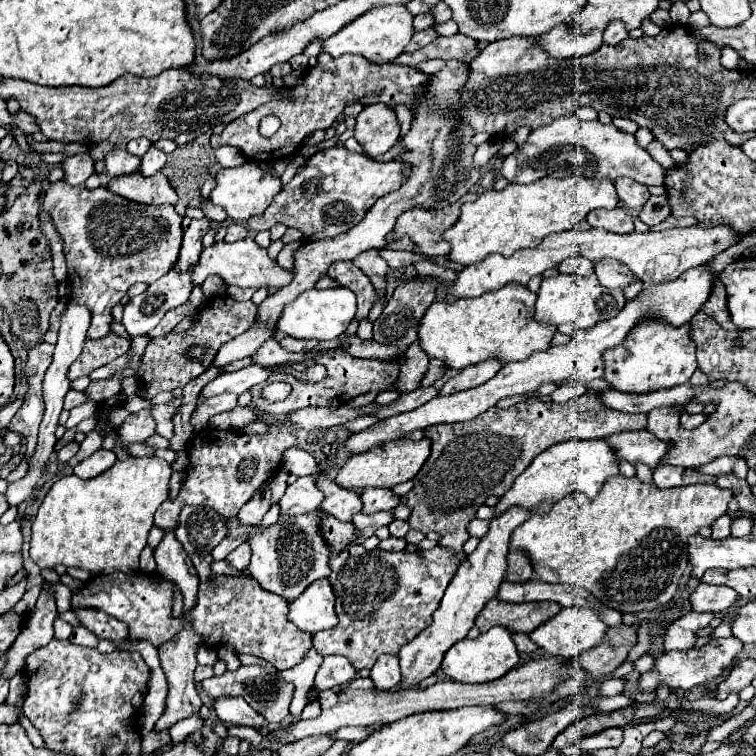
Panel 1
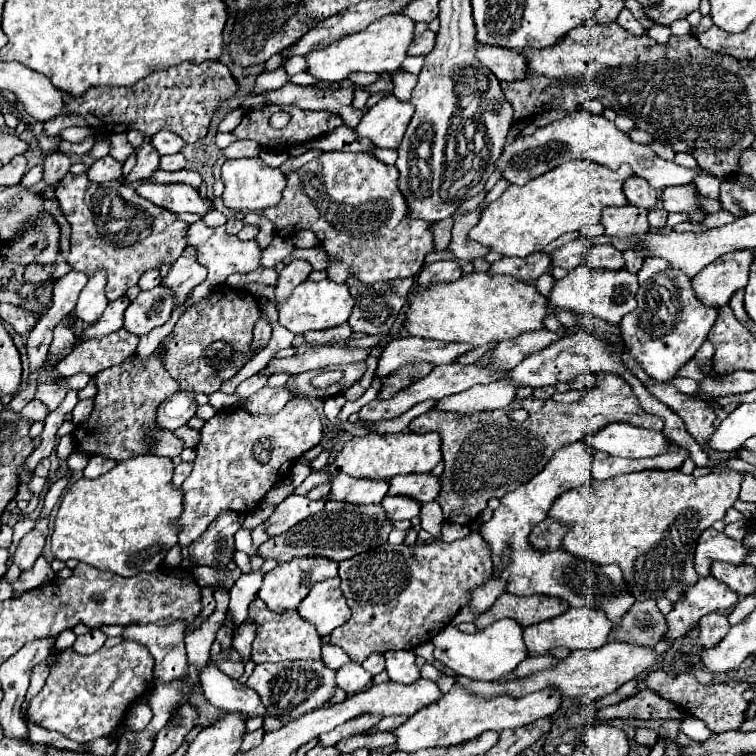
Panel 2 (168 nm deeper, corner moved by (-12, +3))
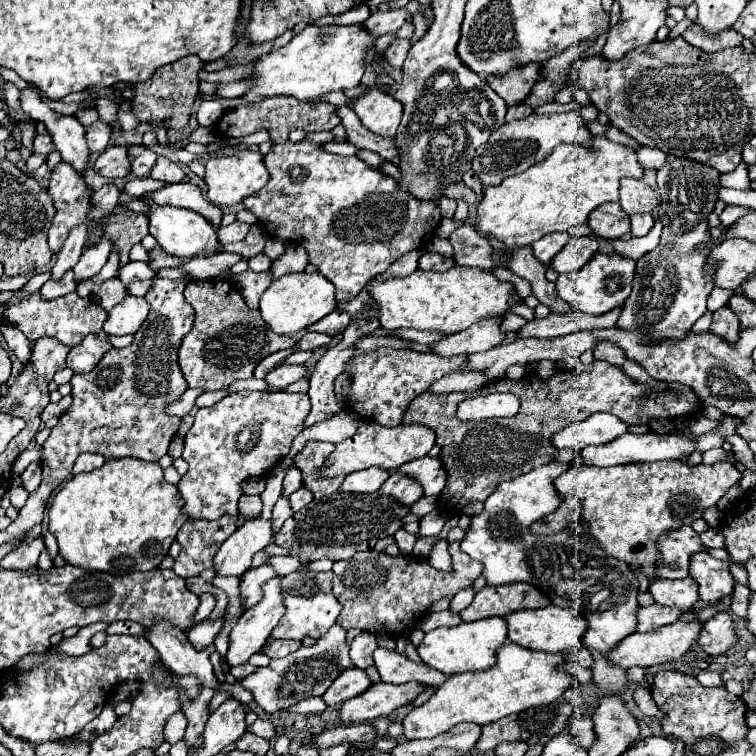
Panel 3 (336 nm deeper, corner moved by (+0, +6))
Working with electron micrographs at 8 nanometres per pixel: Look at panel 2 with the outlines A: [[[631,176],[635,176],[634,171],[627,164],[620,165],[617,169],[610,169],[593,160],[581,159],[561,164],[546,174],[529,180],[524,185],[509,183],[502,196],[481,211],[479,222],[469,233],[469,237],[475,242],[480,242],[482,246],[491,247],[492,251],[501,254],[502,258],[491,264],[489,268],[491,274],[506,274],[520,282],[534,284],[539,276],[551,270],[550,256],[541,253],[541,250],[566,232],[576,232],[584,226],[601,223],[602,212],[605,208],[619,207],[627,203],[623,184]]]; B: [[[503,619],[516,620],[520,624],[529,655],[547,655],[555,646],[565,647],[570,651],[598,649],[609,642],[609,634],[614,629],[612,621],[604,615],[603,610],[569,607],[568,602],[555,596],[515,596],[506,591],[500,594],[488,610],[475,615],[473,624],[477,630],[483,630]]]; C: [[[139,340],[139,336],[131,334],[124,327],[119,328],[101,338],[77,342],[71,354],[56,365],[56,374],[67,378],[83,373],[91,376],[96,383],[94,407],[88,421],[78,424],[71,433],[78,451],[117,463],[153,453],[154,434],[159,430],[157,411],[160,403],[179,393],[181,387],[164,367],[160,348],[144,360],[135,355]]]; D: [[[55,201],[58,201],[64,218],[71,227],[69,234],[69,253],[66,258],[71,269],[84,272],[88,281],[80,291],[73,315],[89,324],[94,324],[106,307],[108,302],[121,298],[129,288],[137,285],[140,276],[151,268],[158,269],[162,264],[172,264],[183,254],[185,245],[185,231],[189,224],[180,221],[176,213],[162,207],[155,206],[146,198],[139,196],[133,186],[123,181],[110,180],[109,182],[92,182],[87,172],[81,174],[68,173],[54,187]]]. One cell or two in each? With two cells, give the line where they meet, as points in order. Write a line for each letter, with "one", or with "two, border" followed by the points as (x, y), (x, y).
A: two, border (540, 251), (529, 253), (524, 257), (502, 257)
B: two, border (568, 606), (562, 613), (527, 625), (523, 629)
C: two, border (135, 355), (116, 365), (103, 369), (92, 378)
D: two, border (88, 275), (100, 266), (103, 268), (106, 274), (104, 293), (108, 301)

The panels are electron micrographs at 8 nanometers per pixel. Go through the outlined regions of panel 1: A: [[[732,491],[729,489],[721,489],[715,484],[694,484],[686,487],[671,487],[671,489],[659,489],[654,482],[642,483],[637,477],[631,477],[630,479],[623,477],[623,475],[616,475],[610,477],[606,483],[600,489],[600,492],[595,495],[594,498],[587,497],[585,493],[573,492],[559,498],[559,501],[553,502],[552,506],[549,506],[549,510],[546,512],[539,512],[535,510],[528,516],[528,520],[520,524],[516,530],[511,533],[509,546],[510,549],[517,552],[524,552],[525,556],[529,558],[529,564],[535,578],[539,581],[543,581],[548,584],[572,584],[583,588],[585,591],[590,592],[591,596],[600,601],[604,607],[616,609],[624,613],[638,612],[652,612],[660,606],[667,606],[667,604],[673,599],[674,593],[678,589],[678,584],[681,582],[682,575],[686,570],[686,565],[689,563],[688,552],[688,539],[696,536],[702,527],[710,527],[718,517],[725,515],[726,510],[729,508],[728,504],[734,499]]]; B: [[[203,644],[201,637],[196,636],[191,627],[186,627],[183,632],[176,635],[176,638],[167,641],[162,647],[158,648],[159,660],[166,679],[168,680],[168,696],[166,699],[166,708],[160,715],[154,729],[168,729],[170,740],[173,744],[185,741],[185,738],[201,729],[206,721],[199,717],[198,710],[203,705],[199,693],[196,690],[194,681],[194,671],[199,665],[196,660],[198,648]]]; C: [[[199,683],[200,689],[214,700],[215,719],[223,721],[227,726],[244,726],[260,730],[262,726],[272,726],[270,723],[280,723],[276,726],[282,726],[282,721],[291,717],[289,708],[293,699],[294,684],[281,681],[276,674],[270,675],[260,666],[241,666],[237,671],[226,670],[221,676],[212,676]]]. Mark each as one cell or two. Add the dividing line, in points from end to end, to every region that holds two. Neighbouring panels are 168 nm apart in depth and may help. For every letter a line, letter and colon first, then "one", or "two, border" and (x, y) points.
A: one
B: two, border (197, 713), (194, 712), (187, 717), (177, 720), (168, 729)
C: two, border (214, 700), (220, 696), (240, 696), (261, 714), (266, 724)

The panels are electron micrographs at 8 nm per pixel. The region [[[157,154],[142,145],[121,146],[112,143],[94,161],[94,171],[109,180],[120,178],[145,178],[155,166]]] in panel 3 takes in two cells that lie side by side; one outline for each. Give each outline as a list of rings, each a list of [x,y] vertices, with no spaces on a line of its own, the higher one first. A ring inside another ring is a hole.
[[[112,143],[103,153],[100,153],[93,166],[98,175],[109,180],[117,177],[128,178],[131,168],[127,155],[127,146]]]
[[[128,145],[127,155],[130,162],[130,174],[128,178],[145,178],[150,176],[152,166],[155,166],[157,154],[152,150],[142,145]]]

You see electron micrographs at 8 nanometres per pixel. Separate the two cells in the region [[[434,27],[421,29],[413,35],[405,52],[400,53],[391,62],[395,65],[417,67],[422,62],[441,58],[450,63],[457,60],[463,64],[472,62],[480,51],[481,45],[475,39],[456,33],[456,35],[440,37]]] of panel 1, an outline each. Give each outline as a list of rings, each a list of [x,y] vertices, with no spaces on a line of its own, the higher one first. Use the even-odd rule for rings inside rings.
[[[434,27],[421,29],[413,35],[412,40],[408,43],[407,48],[405,48],[405,52],[413,53],[418,49],[422,49],[425,45],[432,43],[432,41],[435,41],[439,36],[436,32]]]
[[[456,33],[456,35],[440,37],[435,41],[425,45],[413,53],[403,52],[395,57],[391,62],[395,65],[404,65],[408,67],[417,67],[422,62],[441,58],[450,63],[451,60],[457,60],[463,64],[472,62],[473,57],[480,51],[481,45],[475,39]]]

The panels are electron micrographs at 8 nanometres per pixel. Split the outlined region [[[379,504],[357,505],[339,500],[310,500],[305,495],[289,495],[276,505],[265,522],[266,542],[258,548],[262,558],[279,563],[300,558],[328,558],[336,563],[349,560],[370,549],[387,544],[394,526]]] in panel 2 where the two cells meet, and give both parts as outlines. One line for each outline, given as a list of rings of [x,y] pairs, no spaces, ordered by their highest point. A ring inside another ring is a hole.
[[[306,495],[287,496],[283,502],[276,505],[272,515],[265,522],[268,539],[287,533],[287,530],[291,530],[298,522],[303,522],[305,518],[323,511],[324,506],[324,499],[315,502]]]
[[[328,499],[323,511],[298,522],[287,533],[266,540],[258,550],[262,558],[277,560],[279,563],[312,557],[328,558],[329,561],[339,563],[387,544],[389,534],[394,528],[392,522],[381,503],[357,505]]]

